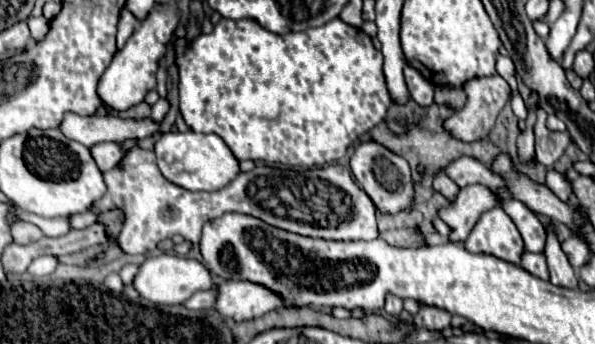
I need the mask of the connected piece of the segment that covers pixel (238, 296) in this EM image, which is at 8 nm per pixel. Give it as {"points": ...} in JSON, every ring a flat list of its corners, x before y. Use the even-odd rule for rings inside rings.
{"points":[[227,280,217,284,217,312,233,320,251,320,283,304,283,298,263,284,247,280]]}

